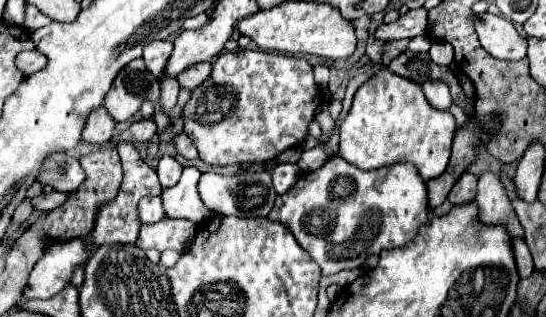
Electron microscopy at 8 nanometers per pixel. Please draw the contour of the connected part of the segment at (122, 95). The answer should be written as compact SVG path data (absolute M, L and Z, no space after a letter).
M135 59L115 77L113 87L105 97L105 109L115 121L127 121L139 111L145 99L155 103L155 123L161 133L167 129L169 117L159 103L159 79L147 71L143 59Z

